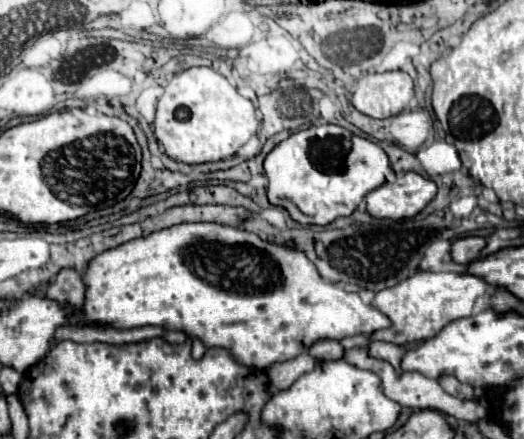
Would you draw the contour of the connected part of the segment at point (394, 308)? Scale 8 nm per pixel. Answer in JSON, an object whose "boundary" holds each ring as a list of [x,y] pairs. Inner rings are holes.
{"boundary":[[[417,271],[404,281],[400,281],[398,285],[376,293],[372,305],[390,317],[392,327],[380,329],[378,333],[372,333],[370,337],[374,341],[386,341],[394,345],[426,341],[438,335],[448,323],[462,317],[470,317],[474,301],[482,297],[486,289],[488,289],[488,283],[482,277],[472,275],[468,271],[460,271],[460,273]]]}

